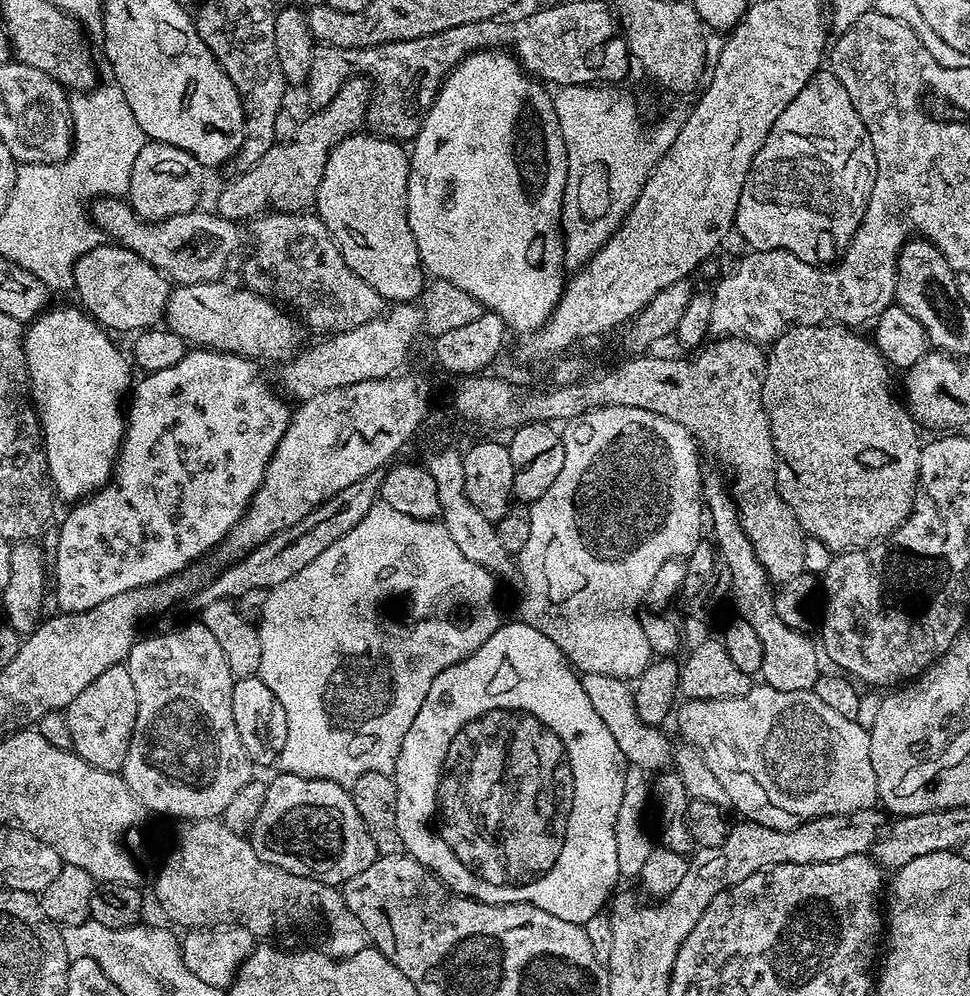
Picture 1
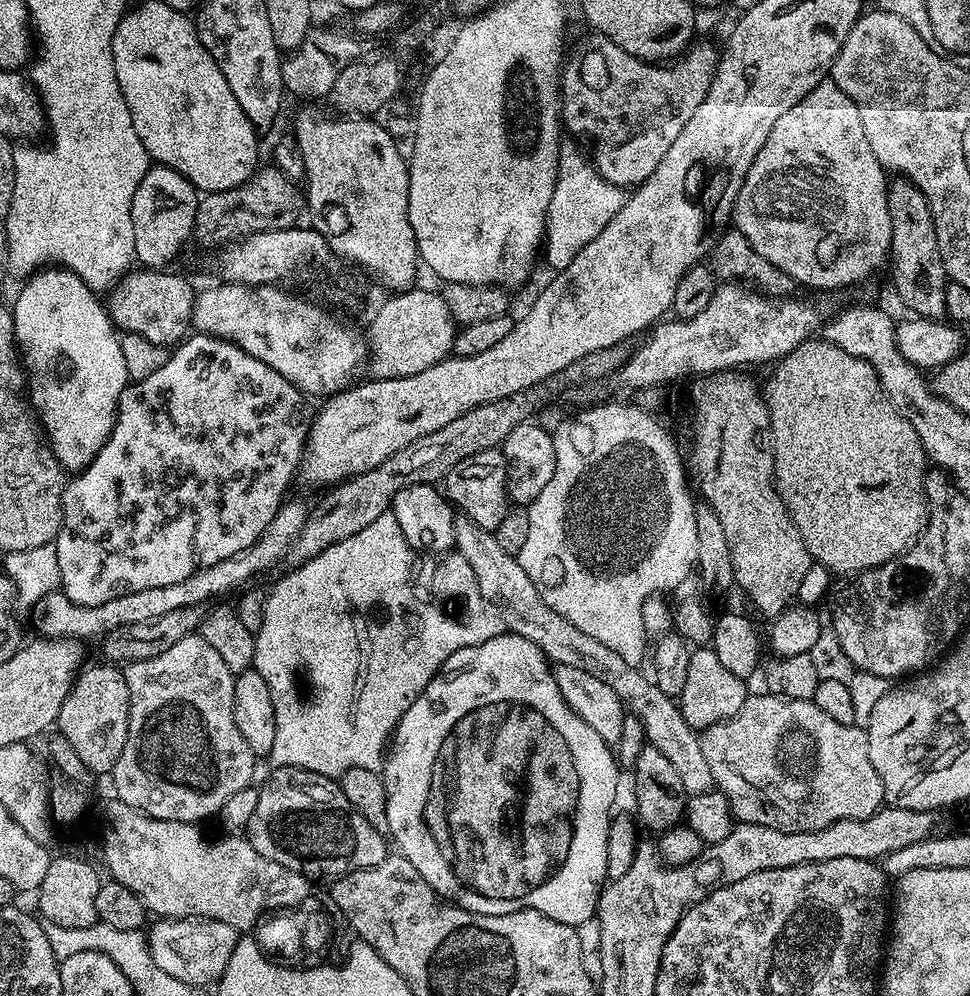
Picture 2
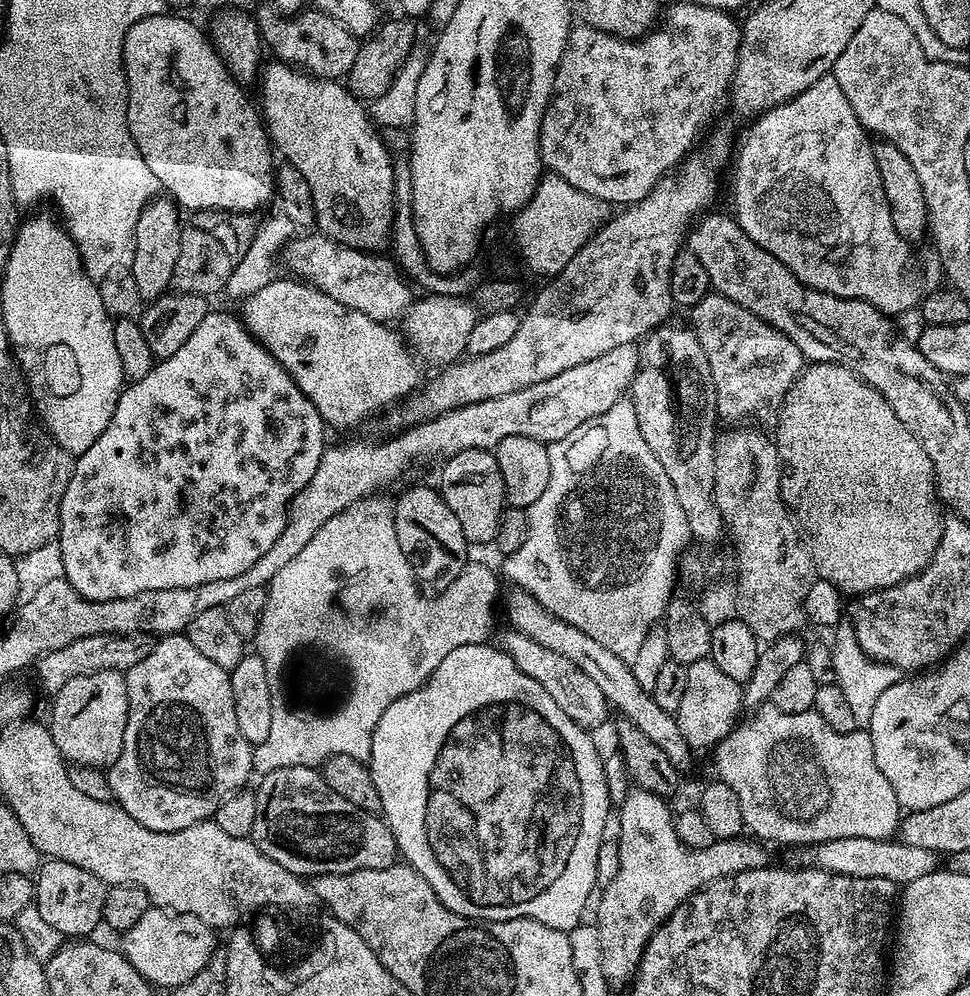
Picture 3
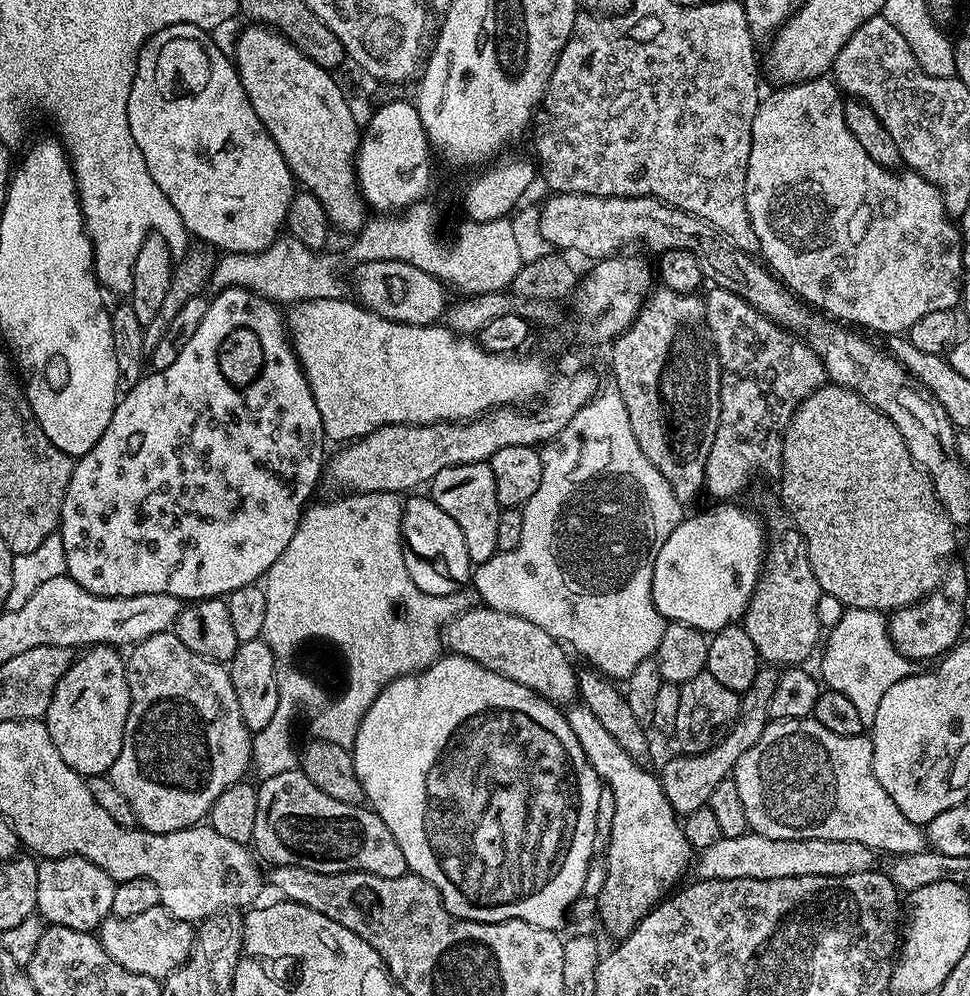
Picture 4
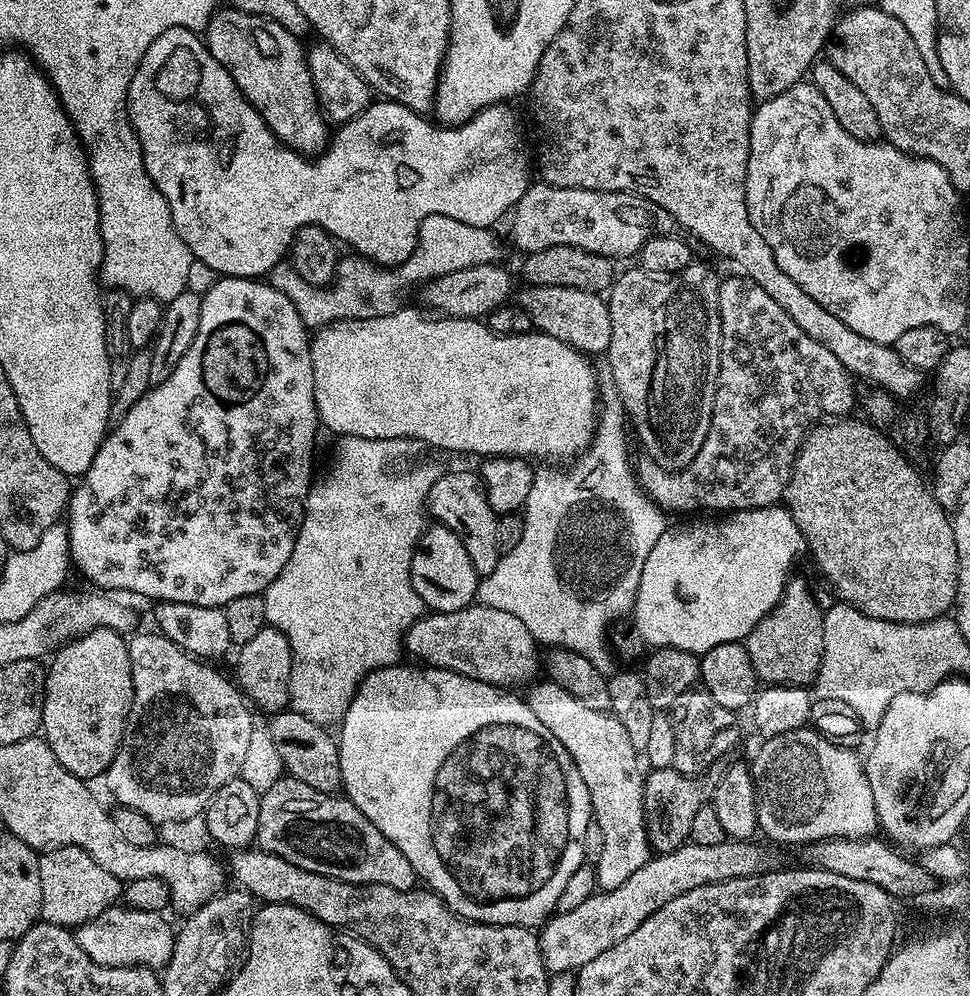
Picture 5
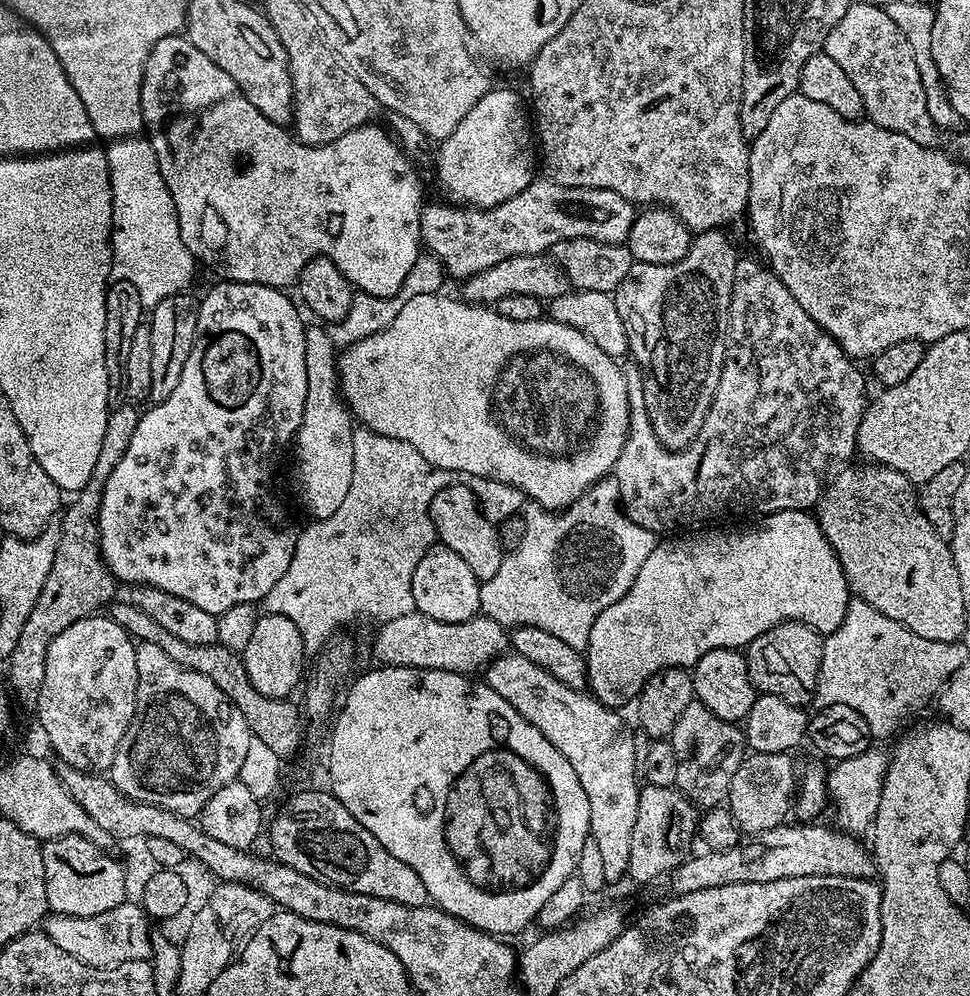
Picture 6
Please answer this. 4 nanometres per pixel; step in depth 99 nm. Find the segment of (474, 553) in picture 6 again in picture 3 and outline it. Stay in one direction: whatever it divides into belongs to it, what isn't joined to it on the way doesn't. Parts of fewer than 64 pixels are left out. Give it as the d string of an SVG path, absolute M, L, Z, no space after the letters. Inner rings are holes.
M463 448L443 461L438 491L440 497L454 510L454 518L462 526L462 534L469 545L491 545L498 534L500 519L506 507L502 470L498 470L495 451L486 448Z

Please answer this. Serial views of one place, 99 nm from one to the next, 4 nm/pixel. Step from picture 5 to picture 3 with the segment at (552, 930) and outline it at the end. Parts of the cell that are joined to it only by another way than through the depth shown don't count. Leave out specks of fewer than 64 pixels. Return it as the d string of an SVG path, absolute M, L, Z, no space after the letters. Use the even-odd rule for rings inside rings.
M838 838L809 847L807 852L807 863L813 868L852 878L886 878L897 886L914 882L914 878L922 878L922 874L930 874L938 868L937 853L925 850L923 846L904 844L899 838Z

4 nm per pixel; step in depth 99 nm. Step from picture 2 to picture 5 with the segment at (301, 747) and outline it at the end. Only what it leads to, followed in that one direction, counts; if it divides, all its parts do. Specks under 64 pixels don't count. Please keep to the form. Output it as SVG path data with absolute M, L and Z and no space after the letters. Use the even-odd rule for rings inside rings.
M342 436L338 443L340 449L332 474L321 484L313 483L304 500L304 520L290 562L286 562L282 574L262 594L267 623L286 634L290 642L291 711L306 714L306 718L325 726L343 720L357 688L371 672L401 663L404 635L418 617L425 615L422 598L412 585L412 555L418 551L416 520L426 516L430 486L442 474L442 468L436 464L416 464L413 468L392 465L399 462L400 456L411 454L414 448L411 440Z

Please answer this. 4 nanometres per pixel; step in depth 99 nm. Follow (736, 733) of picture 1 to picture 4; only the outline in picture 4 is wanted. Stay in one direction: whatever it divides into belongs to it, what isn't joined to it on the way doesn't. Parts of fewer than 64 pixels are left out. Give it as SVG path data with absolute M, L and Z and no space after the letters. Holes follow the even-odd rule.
M769 719L762 738L738 758L731 780L738 786L738 798L746 810L749 829L766 838L824 838L834 842L860 842L877 853L892 852L893 857L923 852L926 836L921 825L911 824L894 806L894 798L882 790L874 778L872 741L867 735L839 736L826 730L817 720Z

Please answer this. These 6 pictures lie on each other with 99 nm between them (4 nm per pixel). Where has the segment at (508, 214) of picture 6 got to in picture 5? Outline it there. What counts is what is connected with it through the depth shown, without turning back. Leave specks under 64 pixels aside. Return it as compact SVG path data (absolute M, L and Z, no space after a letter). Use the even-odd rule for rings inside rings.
M543 182L533 183L522 194L514 211L511 213L512 240L521 248L521 253L546 250L550 246L578 246L582 250L590 250L594 254L611 256L635 257L647 240L652 236L663 233L670 217L666 210L662 210L654 202L644 196L635 196L632 192L599 192L585 188L559 188L553 184Z

